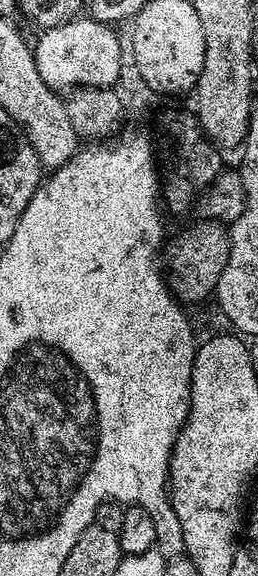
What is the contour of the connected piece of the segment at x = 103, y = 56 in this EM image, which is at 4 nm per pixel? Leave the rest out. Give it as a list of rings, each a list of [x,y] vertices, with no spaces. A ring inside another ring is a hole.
[[[79,17],[45,28],[33,44],[36,69],[53,91],[69,92],[76,87],[114,87],[122,75],[122,43],[113,26],[97,19]]]

